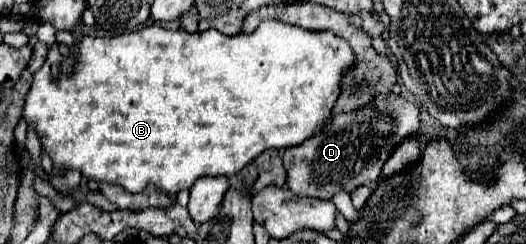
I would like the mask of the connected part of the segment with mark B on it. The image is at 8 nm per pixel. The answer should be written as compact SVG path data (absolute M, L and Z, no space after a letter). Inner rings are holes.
M264 20L252 34L240 32L236 36L226 36L214 28L206 32L188 34L184 30L166 30L160 26L142 28L138 32L114 36L114 38L86 36L82 38L78 46L78 64L72 76L66 76L58 70L60 60L62 60L60 52L52 48L48 52L46 64L36 74L33 74L32 88L26 96L24 112L22 112L24 120L38 130L42 146L50 154L54 166L62 170L80 170L84 178L94 178L96 182L118 184L128 192L140 192L146 188L148 182L152 182L154 186L166 190L172 196L176 196L180 190L190 188L196 182L196 178L202 178L202 176L236 176L246 164L250 164L264 150L300 146L328 120L328 114L332 114L332 106L336 98L340 96L340 78L344 76L344 70L348 70L348 66L352 66L354 62L352 48L348 46L348 42L334 36L332 32L308 32L304 28L296 28L284 22L276 22L276 20ZM52 74L58 74L56 82L52 82Z

